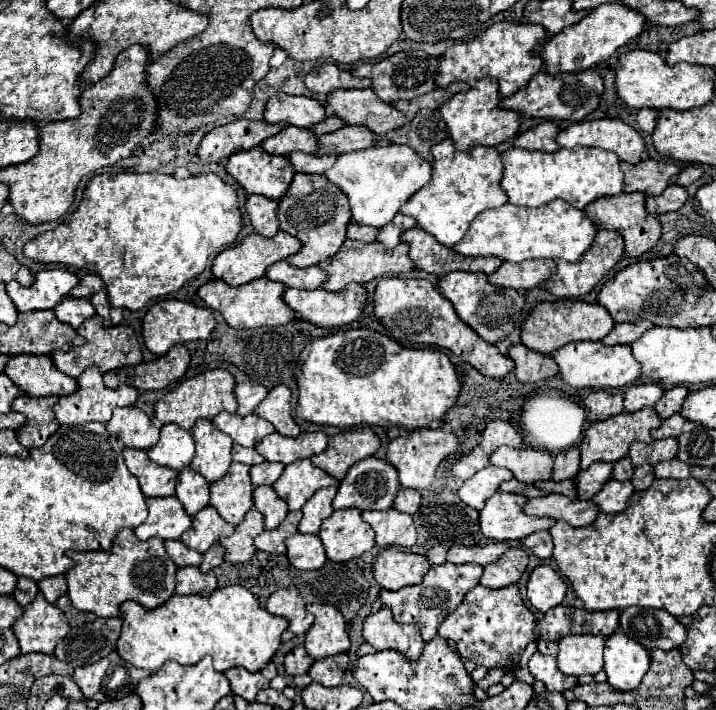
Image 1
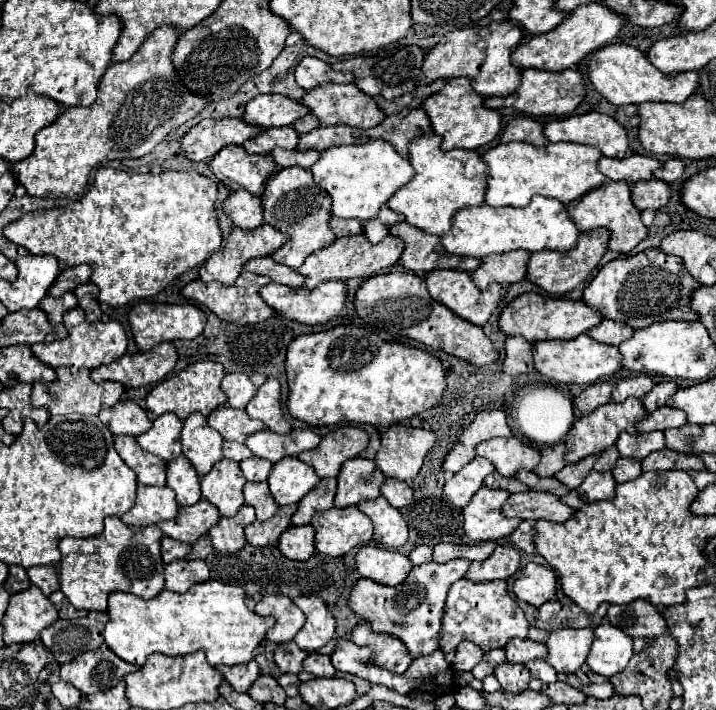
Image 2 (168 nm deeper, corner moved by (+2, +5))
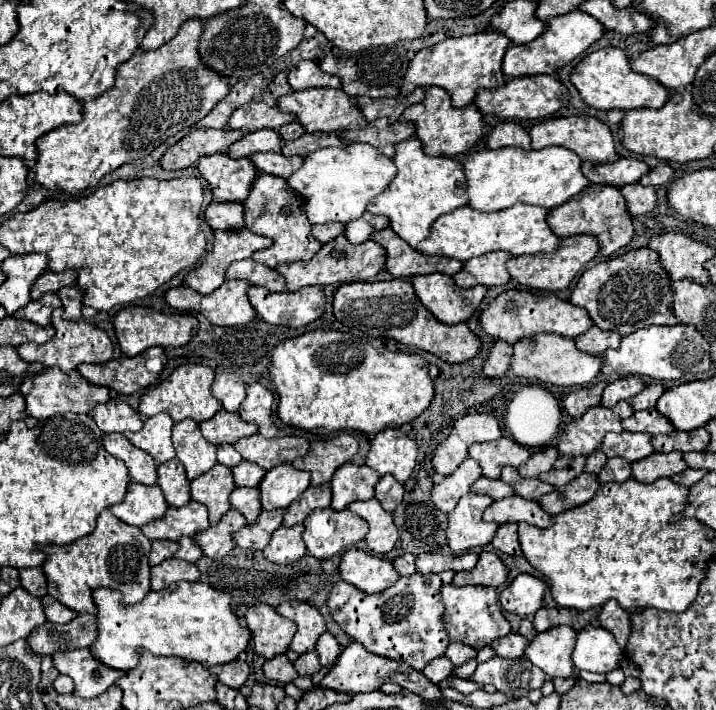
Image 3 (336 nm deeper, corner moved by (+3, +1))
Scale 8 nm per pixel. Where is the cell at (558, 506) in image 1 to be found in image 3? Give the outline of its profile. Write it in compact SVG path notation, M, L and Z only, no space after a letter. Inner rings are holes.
M517 494L493 502L485 510L483 520L485 522L497 522L497 524L527 522L527 524L537 526L537 528L545 528L545 526L553 524L551 516L547 512L543 512L541 506L535 500L525 500L525 498L517 496Z

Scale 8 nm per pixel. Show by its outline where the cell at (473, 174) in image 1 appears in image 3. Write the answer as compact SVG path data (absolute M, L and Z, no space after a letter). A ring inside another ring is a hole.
M409 138L395 144L393 162L397 166L393 182L367 204L367 212L387 216L393 232L415 248L421 240L425 240L425 236L429 236L433 220L467 204L465 174L461 164L453 158L427 156L417 138Z

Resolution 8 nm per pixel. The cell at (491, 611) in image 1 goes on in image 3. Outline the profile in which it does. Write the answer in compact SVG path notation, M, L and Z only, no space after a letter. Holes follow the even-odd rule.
M443 586L441 588L441 602L445 606L443 612L443 624L449 634L449 640L461 642L465 646L471 646L475 650L481 650L483 646L489 646L495 638L501 638L511 632L509 622L505 620L499 602L497 602L497 592L489 586Z

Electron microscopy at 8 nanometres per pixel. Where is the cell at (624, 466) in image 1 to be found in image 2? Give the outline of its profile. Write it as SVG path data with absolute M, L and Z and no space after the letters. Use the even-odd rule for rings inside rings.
M612 446L612 448L608 448L606 452L602 452L602 456L598 458L594 470L596 470L596 472L612 472L614 466L616 466L616 462L618 462L618 458L620 458L620 454L618 454L618 450Z

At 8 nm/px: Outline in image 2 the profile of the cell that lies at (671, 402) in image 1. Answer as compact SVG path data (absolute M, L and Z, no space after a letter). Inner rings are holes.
M660 382L660 384L656 384L652 390L650 390L650 396L644 396L642 398L642 404L644 404L644 408L648 410L648 412L654 412L654 410L658 410L660 406L664 406L666 404L666 400L674 394L678 390L678 384L676 382Z

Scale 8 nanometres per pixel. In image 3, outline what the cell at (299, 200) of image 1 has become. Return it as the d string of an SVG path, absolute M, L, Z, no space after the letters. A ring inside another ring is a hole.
M259 174L253 180L249 196L243 200L245 210L245 226L261 236L267 236L273 240L273 246L267 250L257 250L251 258L275 268L281 262L297 262L297 260L311 260L317 254L317 248L321 246L317 240L313 240L311 224L303 210L303 200L295 192L291 192L287 180L281 180L279 176Z

